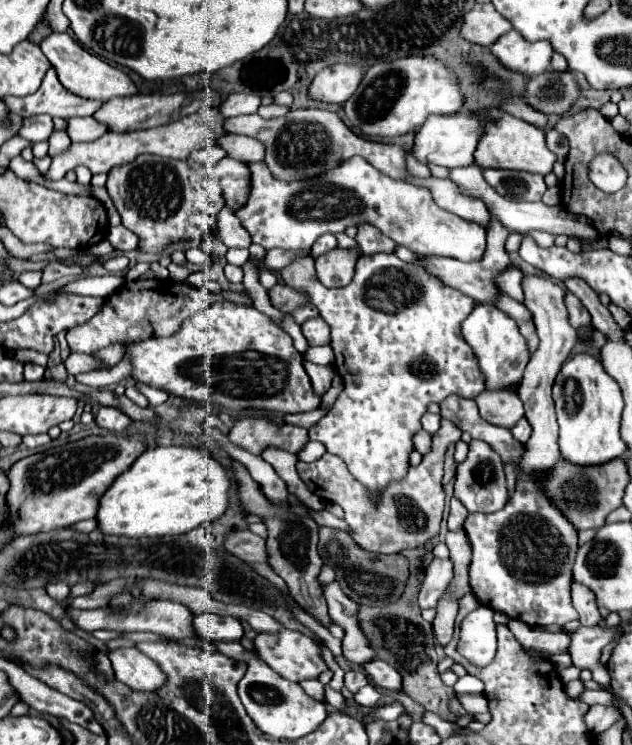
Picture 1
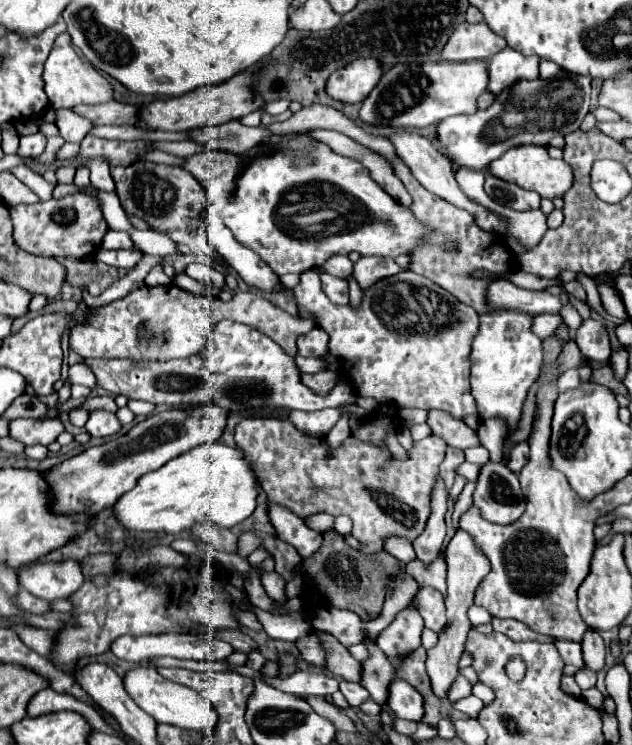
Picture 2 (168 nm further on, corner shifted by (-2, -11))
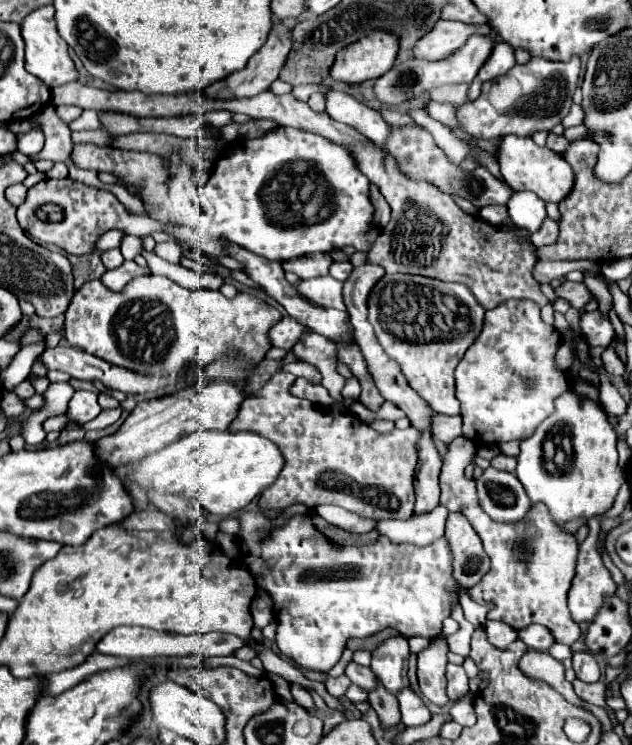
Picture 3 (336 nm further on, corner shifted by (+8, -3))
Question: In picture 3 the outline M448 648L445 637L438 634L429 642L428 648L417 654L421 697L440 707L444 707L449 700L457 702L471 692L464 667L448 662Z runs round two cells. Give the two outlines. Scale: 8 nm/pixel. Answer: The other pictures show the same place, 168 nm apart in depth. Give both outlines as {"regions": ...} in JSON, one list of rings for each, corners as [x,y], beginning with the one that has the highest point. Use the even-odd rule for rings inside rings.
{"regions":[[[[438,634],[434,640],[429,642],[428,648],[417,654],[417,679],[421,697],[440,707],[444,707],[449,701],[445,675],[449,664],[447,659],[448,648],[445,637]]],[[[449,663],[445,675],[447,677],[447,697],[451,702],[457,702],[471,692],[468,687],[469,678],[462,665]]]]}

